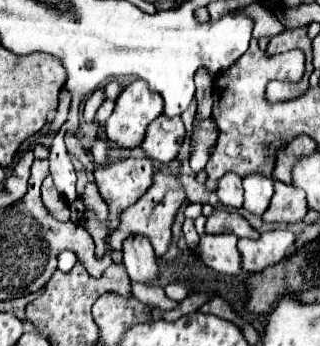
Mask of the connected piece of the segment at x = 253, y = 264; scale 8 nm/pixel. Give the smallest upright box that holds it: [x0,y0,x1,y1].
[238,230,296,272]

